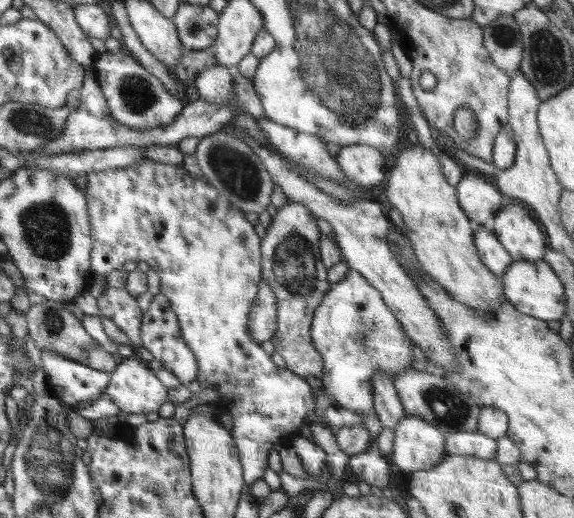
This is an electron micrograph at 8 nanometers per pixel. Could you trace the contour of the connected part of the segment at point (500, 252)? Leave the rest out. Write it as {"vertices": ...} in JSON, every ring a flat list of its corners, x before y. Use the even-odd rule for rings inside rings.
{"vertices":[[490,224,475,225,473,242,479,258,493,274,502,275,513,262,512,256,503,248]]}

